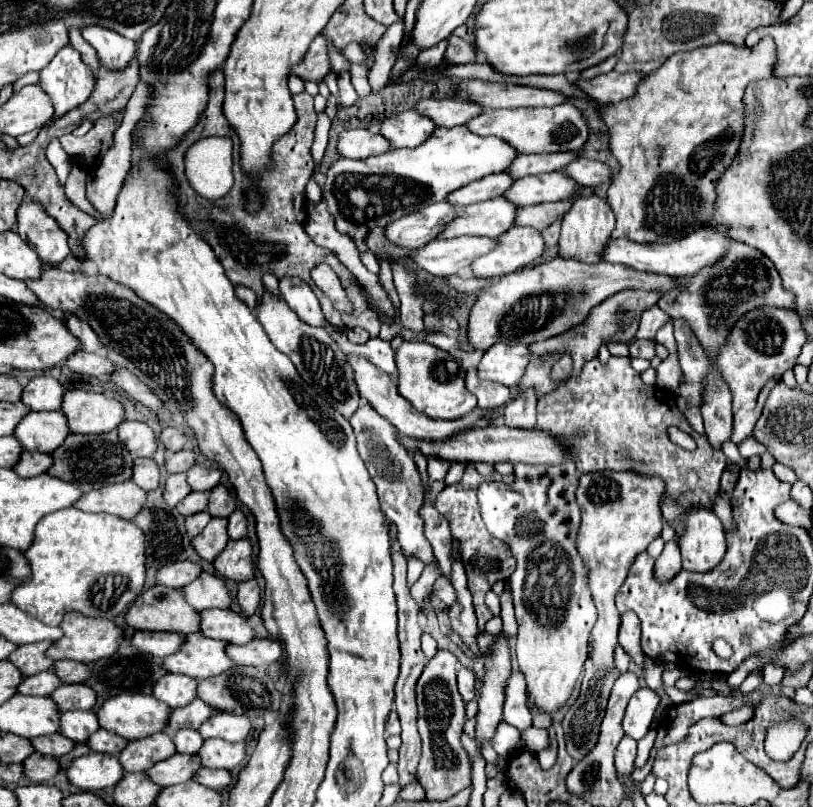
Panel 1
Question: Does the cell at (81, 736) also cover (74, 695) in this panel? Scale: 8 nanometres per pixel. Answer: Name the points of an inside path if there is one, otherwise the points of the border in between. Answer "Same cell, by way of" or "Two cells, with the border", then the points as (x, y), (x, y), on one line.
Two cells, with the border (60, 713), (76, 709), (95, 709)

